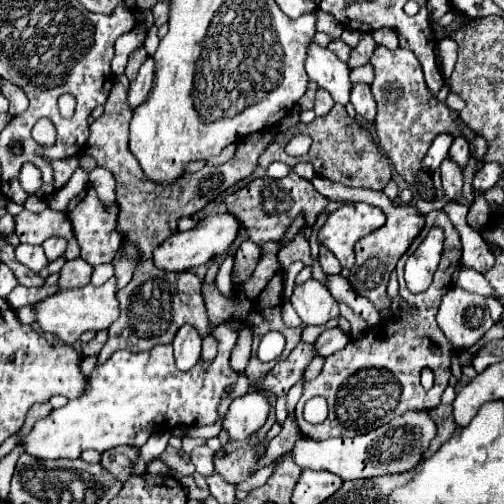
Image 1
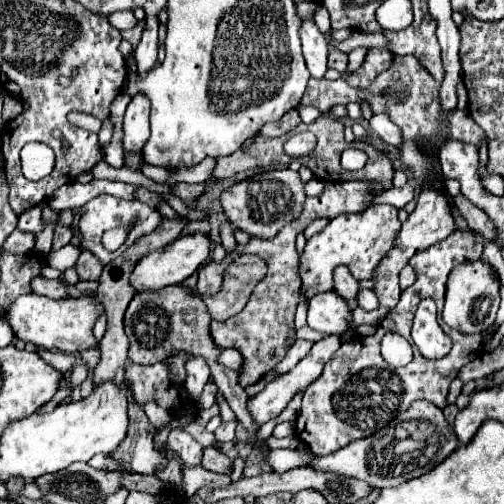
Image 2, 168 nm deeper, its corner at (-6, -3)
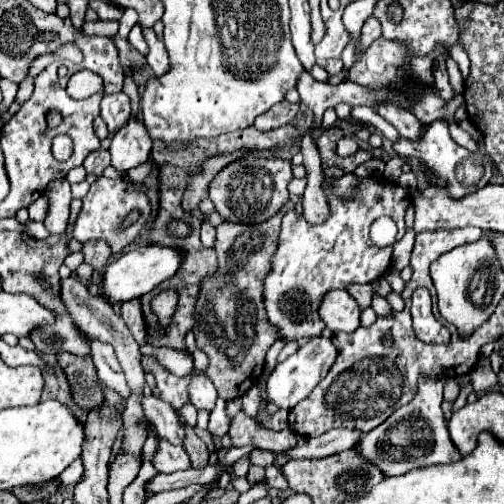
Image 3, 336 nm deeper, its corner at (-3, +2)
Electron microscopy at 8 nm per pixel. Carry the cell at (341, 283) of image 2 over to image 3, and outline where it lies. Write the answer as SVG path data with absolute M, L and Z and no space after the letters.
M351 285L351 289L347 289L351 293L351 297L359 303L361 309L367 309L371 307L371 299L375 295L373 287L371 285Z

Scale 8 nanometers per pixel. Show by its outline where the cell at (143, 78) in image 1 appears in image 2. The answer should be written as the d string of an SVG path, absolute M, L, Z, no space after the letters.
M142 94L132 96L124 114L124 148L128 152L140 152L142 146L146 144L146 138L150 136L148 114L150 100Z

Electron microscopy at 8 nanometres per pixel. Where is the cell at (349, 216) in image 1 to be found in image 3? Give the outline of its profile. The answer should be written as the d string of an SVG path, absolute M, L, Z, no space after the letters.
M379 177L359 179L357 191L351 199L337 197L323 179L323 191L329 203L329 219L321 225L311 225L303 215L287 211L281 221L279 245L271 261L271 271L263 287L263 303L267 309L269 325L277 327L279 339L283 341L303 341L319 337L325 323L319 317L319 305L331 289L347 289L351 283L369 283L391 269L393 245L377 247L369 237L371 215L391 217L397 227L397 241L405 235L405 211L411 205L411 193L401 189L397 183Z

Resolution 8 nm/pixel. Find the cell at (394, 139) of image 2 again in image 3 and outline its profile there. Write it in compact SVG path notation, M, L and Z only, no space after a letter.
M435 121L435 123L431 123L429 129L427 129L427 135L423 137L421 143L413 143L413 141L409 141L409 139L401 139L401 141L397 141L393 147L395 147L395 151L397 151L401 157L411 157L411 159L419 159L419 161L423 161L423 163L425 163L425 165L427 165L427 167L429 167L439 179L445 181L445 189L449 191L449 197L451 197L451 199L463 199L465 195L475 193L477 189L485 187L485 185L491 181L491 173L493 173L493 169L491 169L489 163L485 165L485 177L483 177L483 179L479 181L479 185L475 185L475 187L461 185L461 183L455 179L455 165L457 165L461 159L465 159L465 157L469 155L469 151L467 151L465 147L459 147L459 145L451 139L445 121Z

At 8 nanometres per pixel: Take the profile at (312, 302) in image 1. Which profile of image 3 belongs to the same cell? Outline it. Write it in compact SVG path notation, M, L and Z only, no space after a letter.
M331 291L323 299L319 307L319 315L323 317L327 329L337 331L355 331L361 325L361 307L347 291Z

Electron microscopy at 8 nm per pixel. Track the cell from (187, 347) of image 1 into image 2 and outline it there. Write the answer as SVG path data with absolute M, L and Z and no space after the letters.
M188 356L184 386L190 390L190 394L194 394L194 400L200 398L200 392L208 382L208 378L210 378L210 370L206 360L202 356Z

